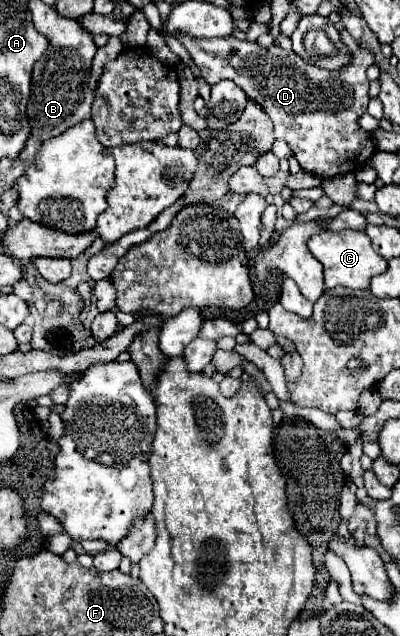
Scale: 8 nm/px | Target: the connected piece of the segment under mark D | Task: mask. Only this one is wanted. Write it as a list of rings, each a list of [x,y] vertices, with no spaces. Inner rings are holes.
[[[340,29],[340,39],[350,49],[350,63],[336,71],[314,67],[314,77],[309,64],[294,51],[282,51],[278,45],[266,49],[234,37],[214,41],[194,41],[186,37],[180,39],[180,43],[188,49],[208,85],[232,79],[250,99],[256,99],[264,111],[268,111],[274,121],[274,137],[290,145],[304,171],[320,177],[336,177],[358,171],[376,149],[372,135],[358,129],[358,119],[366,113],[370,101],[366,69],[374,63],[374,57],[370,51],[360,49],[348,31]]]

